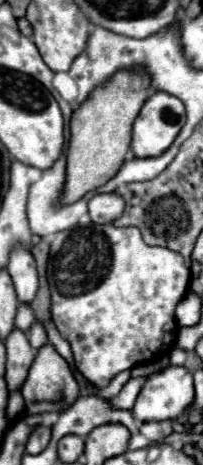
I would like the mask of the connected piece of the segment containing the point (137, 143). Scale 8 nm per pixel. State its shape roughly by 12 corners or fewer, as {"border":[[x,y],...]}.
{"border":[[165,91],[133,125],[135,157],[161,155],[185,125],[183,103]]}

